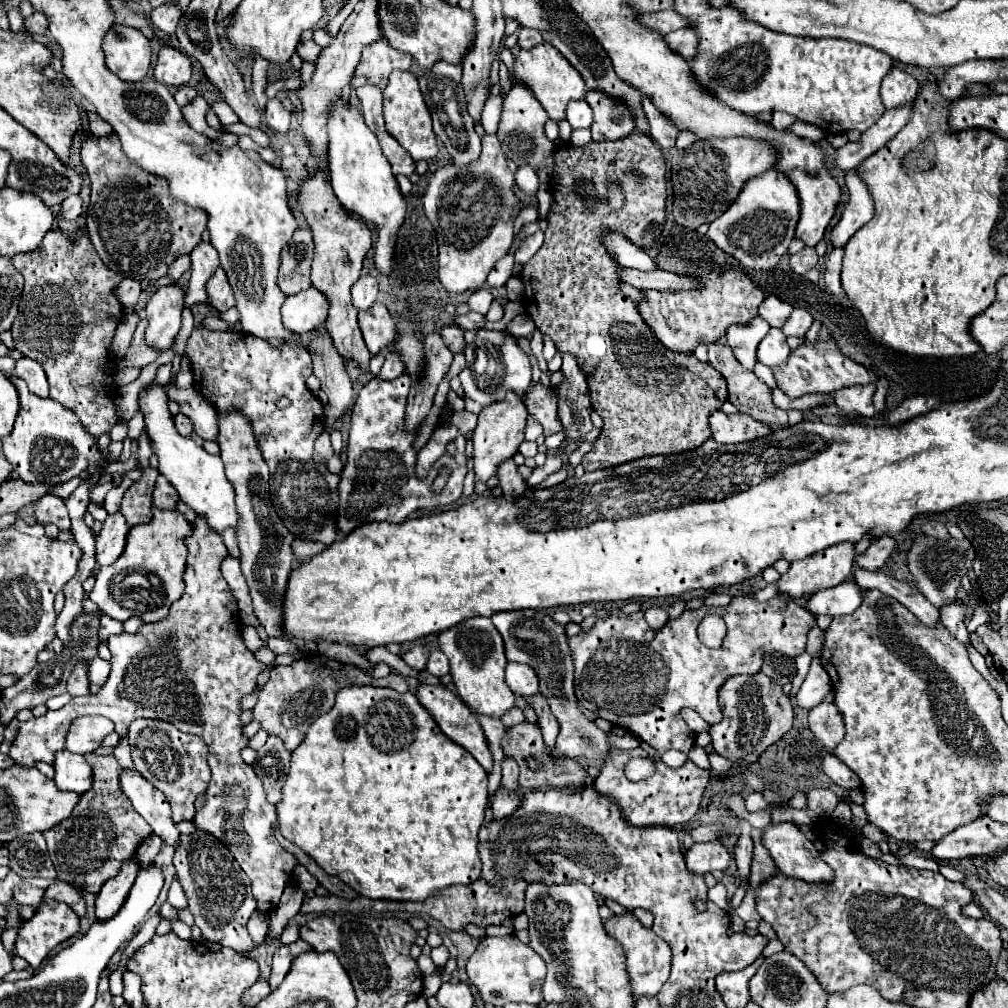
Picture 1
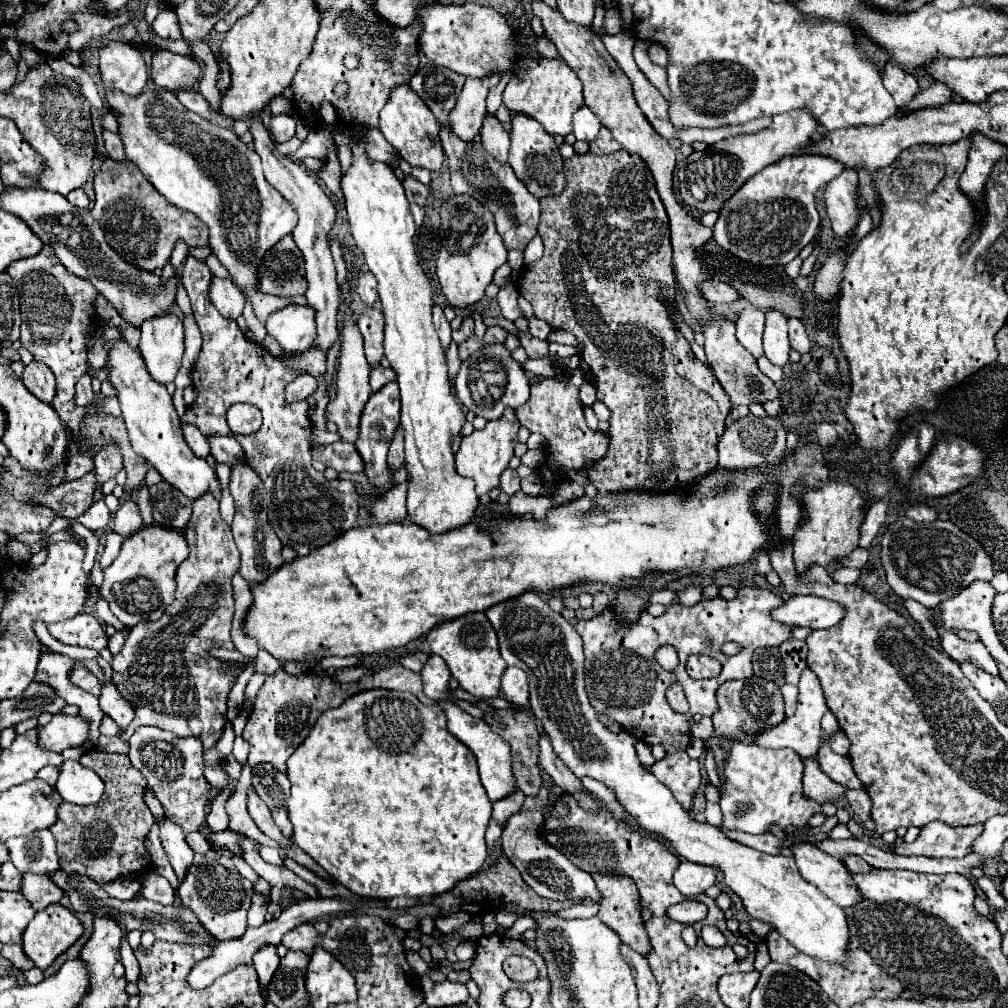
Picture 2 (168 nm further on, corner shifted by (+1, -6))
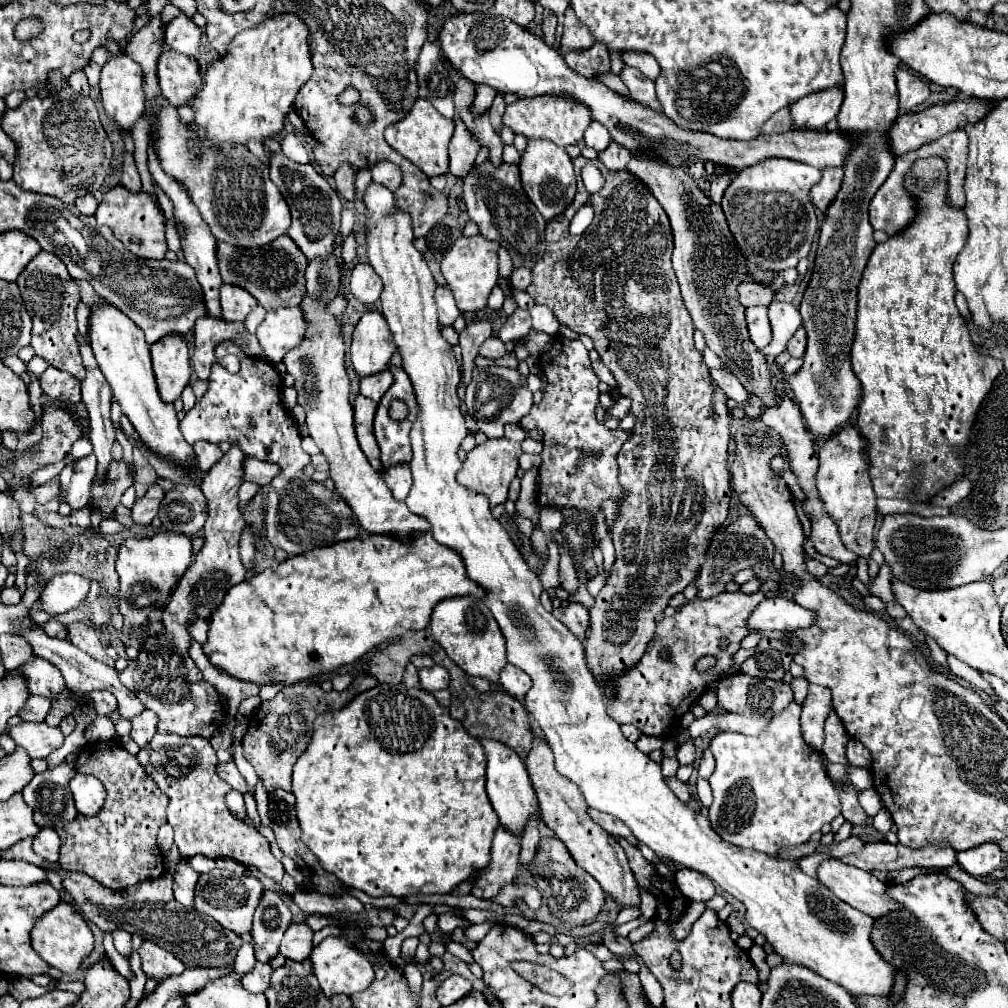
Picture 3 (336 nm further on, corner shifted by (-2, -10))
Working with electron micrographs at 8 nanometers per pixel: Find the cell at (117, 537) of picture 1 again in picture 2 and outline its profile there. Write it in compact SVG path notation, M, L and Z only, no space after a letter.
M125 501L113 515L113 531L117 535L121 535L123 539L127 539L141 527L143 527L143 521L137 511L137 505L133 501Z

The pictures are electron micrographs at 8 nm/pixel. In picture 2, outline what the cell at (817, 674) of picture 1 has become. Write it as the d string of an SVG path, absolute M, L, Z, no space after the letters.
M805 669L801 673L801 679L799 679L799 703L797 703L795 715L787 717L781 725L777 725L773 729L767 729L759 735L753 735L751 739L759 747L769 747L769 749L789 747L801 757L813 757L813 755L817 755L817 749L821 747L821 719L827 711L829 709L827 709L827 703L825 703L825 697L823 697L823 689L817 681L817 675L813 675L811 669Z

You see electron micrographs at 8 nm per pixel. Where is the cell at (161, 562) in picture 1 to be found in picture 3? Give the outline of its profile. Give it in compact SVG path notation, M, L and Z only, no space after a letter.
M156 533L146 539L128 537L116 559L116 571L120 575L120 613L124 617L124 627L142 625L150 613L164 607L172 587L180 581L192 563L192 543L186 535Z

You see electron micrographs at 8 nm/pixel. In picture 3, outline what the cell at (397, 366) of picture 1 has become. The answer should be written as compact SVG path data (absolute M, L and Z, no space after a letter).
M382 371L382 373L370 375L370 377L362 377L360 379L360 393L378 403L382 399L382 395L388 391L388 387L392 385L392 381L394 379L392 379L390 371Z

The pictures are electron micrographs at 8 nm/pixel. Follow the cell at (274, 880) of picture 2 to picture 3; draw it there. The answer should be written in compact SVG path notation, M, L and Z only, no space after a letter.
M156 733L136 757L146 773L150 773L158 787L170 797L168 823L174 827L176 847L182 857L192 857L198 853L210 859L230 857L244 865L256 865L274 881L282 879L284 867L270 853L266 837L230 813L224 799L230 791L230 785L216 773L218 759L208 739Z

